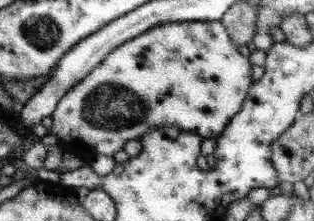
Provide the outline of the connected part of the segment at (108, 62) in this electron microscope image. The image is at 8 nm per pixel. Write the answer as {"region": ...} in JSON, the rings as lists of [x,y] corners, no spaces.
{"region":[[[175,20],[173,23],[161,23],[125,45],[117,46],[89,75],[69,89],[55,107],[51,117],[52,127],[47,134],[57,137],[63,152],[72,151],[86,158],[107,155],[109,161],[113,161],[114,155],[123,150],[127,141],[139,140],[143,133],[161,125],[173,125],[183,131],[197,133],[202,139],[218,137],[225,131],[229,120],[241,110],[249,87],[253,85],[252,64],[237,50],[237,45],[220,21]]]}

